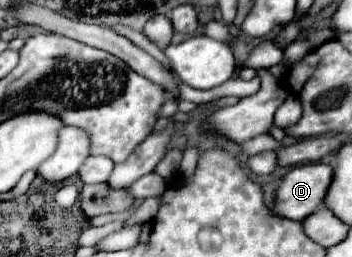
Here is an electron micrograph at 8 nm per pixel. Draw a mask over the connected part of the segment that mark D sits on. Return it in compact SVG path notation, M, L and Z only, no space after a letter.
M309 163L283 175L271 207L275 217L303 221L311 215L323 203L327 185L331 183L331 173L331 165Z

